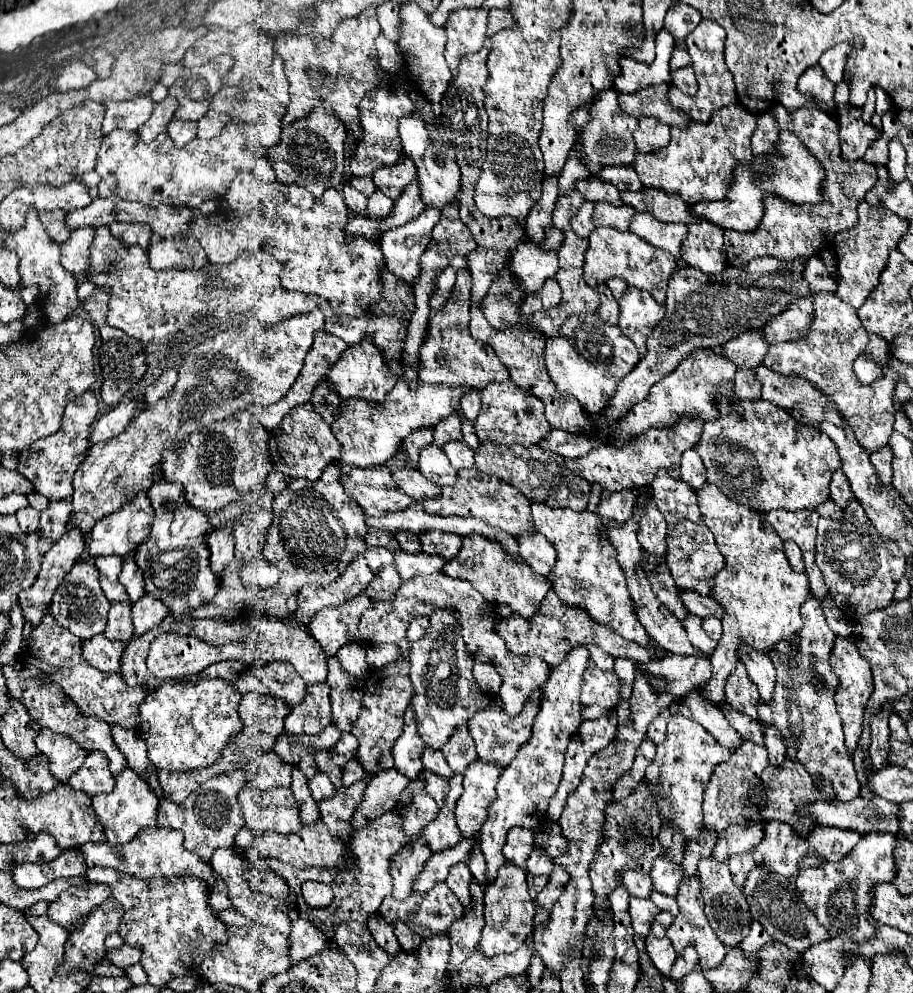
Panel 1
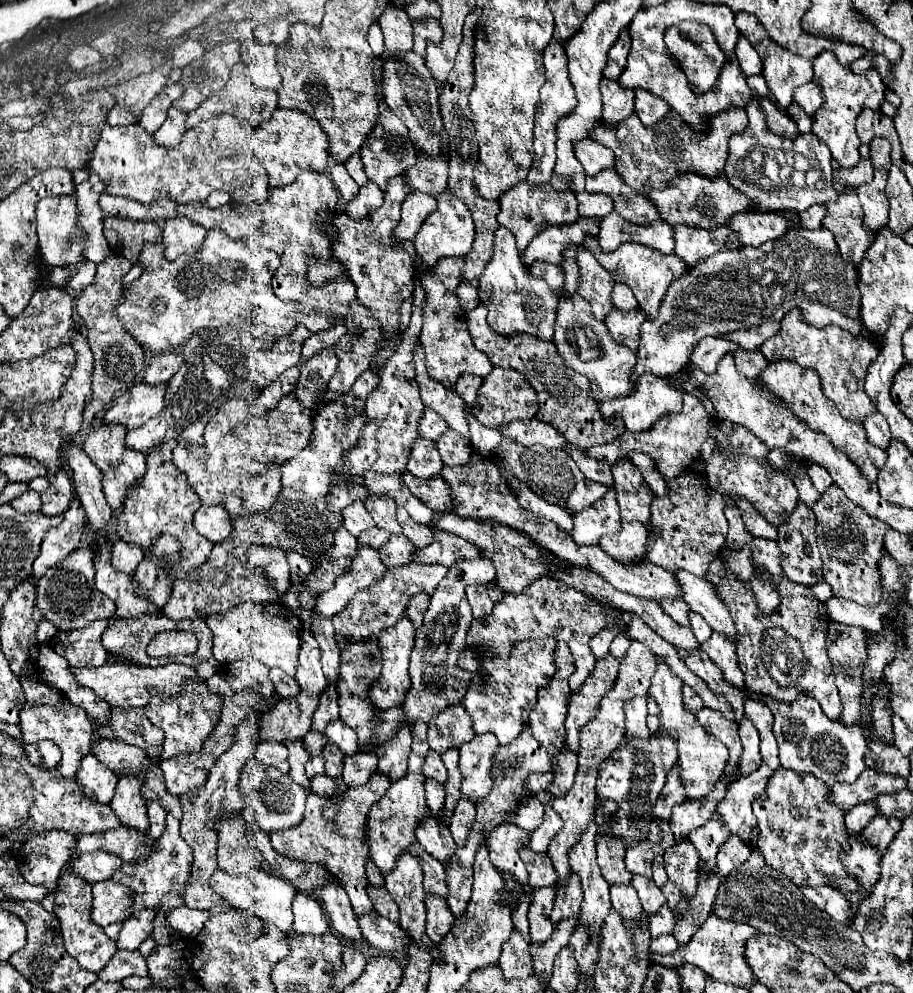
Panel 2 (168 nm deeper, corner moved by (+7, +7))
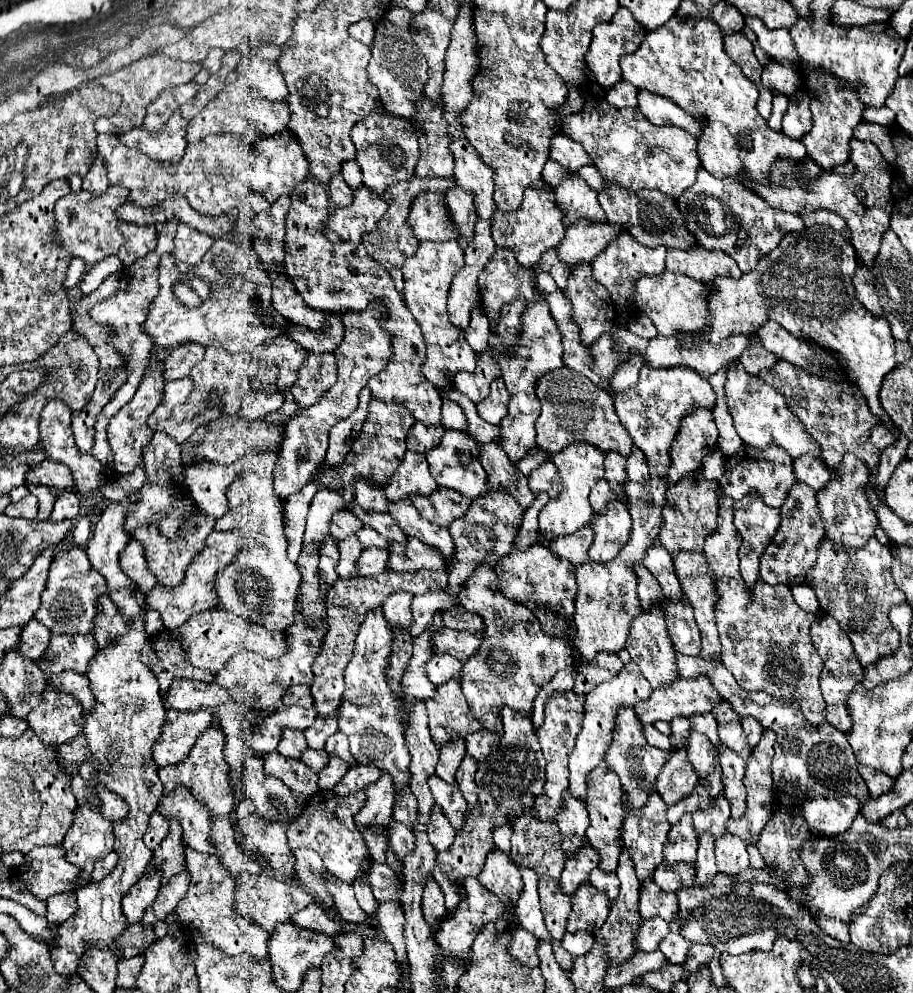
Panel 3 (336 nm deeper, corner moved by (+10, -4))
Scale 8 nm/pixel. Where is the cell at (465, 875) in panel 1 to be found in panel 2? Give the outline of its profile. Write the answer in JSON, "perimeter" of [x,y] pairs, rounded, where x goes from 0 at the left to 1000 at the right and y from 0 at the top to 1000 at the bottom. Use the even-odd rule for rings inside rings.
{"perimeter":[[[469,820],[469,826],[464,826],[460,834],[456,834],[456,844],[464,852],[464,856],[480,864],[484,870],[488,870],[488,866],[499,858],[499,848],[495,846],[491,834],[482,834],[473,820]]]}

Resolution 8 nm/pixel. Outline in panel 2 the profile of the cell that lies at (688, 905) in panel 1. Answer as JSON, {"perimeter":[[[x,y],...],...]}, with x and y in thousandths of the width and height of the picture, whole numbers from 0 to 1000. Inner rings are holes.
{"perimeter":[[[749,842],[749,846],[745,846],[740,852],[732,854],[732,858],[727,858],[727,872],[732,878],[732,884],[743,890],[745,896],[749,896],[751,906],[743,910],[743,914],[738,916],[740,922],[747,922],[754,916],[754,906],[760,902],[762,898],[762,890],[765,890],[765,858],[762,854],[758,854],[758,848],[754,846],[754,842]]]}

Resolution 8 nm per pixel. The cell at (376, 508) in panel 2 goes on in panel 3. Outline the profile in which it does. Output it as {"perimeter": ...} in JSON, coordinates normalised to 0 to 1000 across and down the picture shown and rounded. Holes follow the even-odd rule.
{"perimeter":[[[391,486],[389,490],[389,507],[398,515],[406,517],[422,517],[424,515],[424,503],[417,490],[404,490],[404,486]]]}

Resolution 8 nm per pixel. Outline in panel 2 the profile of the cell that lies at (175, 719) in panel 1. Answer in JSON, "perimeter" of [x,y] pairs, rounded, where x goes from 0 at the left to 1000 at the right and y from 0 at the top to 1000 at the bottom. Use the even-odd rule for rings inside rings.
{"perimeter":[[[206,685],[204,697],[199,701],[188,701],[188,703],[169,701],[166,707],[160,711],[160,721],[169,731],[180,735],[177,765],[202,759],[202,757],[217,757],[226,741],[237,731],[241,715],[243,715],[243,703],[230,697],[226,689],[217,689],[212,685]]]}

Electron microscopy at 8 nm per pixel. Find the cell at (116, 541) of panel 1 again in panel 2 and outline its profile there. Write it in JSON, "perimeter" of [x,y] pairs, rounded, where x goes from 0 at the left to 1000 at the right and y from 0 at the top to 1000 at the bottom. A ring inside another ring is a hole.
{"perimeter":[[[110,427],[96,437],[96,441],[92,445],[92,453],[99,457],[99,461],[105,465],[105,469],[114,477],[114,481],[112,481],[114,497],[116,497],[116,504],[123,510],[123,514],[129,514],[134,510],[140,487],[142,489],[149,487],[149,483],[156,481],[160,475],[160,457],[149,455],[147,451],[138,449],[138,435],[140,433],[134,427]]]}

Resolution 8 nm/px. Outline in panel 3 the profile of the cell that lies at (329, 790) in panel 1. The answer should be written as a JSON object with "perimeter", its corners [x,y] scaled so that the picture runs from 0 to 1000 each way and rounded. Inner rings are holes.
{"perimeter":[[[334,756],[334,760],[330,760],[330,766],[345,778],[349,778],[352,774],[356,774],[356,768],[358,768],[360,760],[356,756]]]}

